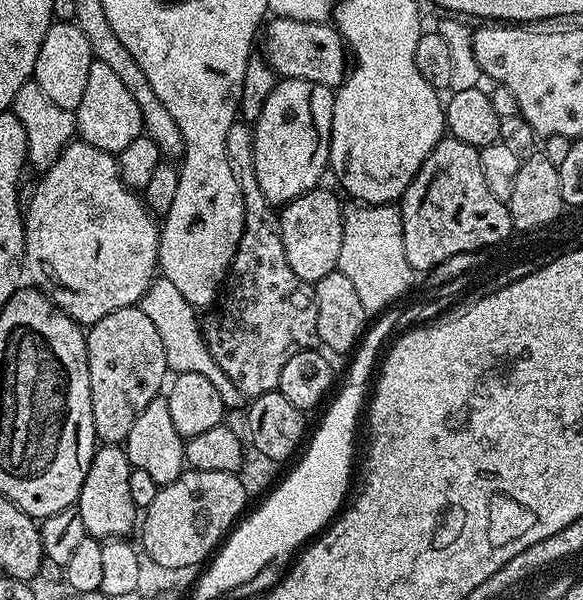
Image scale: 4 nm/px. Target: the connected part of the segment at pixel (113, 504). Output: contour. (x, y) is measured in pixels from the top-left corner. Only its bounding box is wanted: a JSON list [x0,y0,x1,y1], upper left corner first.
[77,446,137,538]

